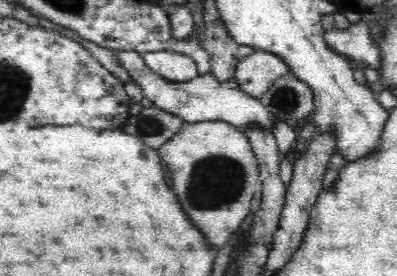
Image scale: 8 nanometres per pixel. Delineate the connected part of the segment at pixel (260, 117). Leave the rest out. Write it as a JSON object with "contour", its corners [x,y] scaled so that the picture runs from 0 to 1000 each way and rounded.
{"contour":[[[290,192],[300,232],[325,264],[332,290],[353,304],[360,322],[363,355],[385,366],[398,395],[416,399],[471,435],[471,446],[524,438],[567,438],[589,464],[607,467],[607,478],[627,471],[632,457],[650,457],[660,471],[685,478],[690,442],[698,428],[678,409],[668,377],[655,355],[637,355],[607,326],[587,326],[572,304],[537,279],[537,261],[514,261],[494,283],[476,286],[471,297],[441,297],[411,290],[390,275],[368,232],[358,221],[355,192]]]}

